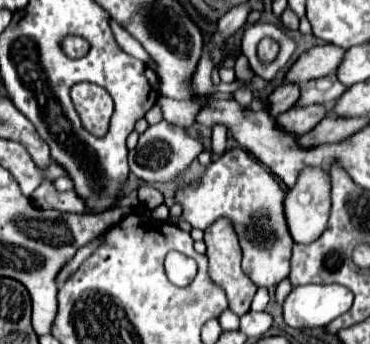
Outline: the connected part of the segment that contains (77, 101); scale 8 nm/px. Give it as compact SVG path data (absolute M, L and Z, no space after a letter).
M76 84L72 86L72 102L82 118L82 124L98 136L104 136L112 116L110 94L96 84Z

